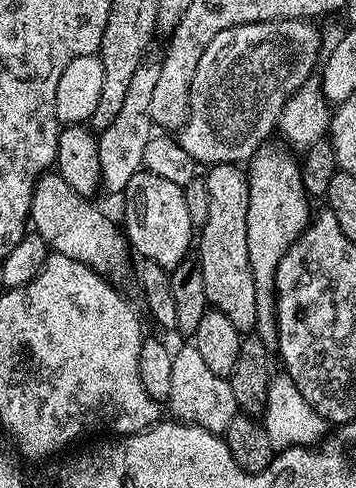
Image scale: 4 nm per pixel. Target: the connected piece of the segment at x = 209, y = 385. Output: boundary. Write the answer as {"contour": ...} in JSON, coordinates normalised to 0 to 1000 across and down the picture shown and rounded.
{"contour":[[[548,707],[528,711],[494,711],[483,738],[483,770],[478,787],[478,814],[469,832],[497,861],[520,867],[539,867],[551,875],[576,875],[581,883],[626,887],[646,871],[646,863],[669,846],[657,805],[646,797],[638,775],[598,764],[579,750],[579,740],[556,723]]]}

